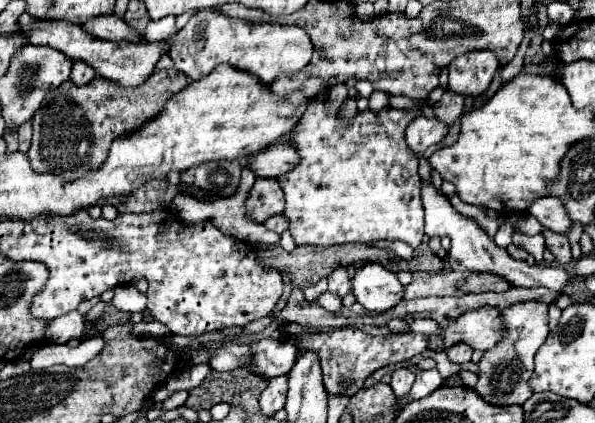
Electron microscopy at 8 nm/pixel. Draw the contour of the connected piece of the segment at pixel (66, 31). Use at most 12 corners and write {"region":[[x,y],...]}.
{"region":[[71,21],[21,27],[31,45],[85,61],[99,77],[141,85],[163,41],[127,43],[87,35]]}

